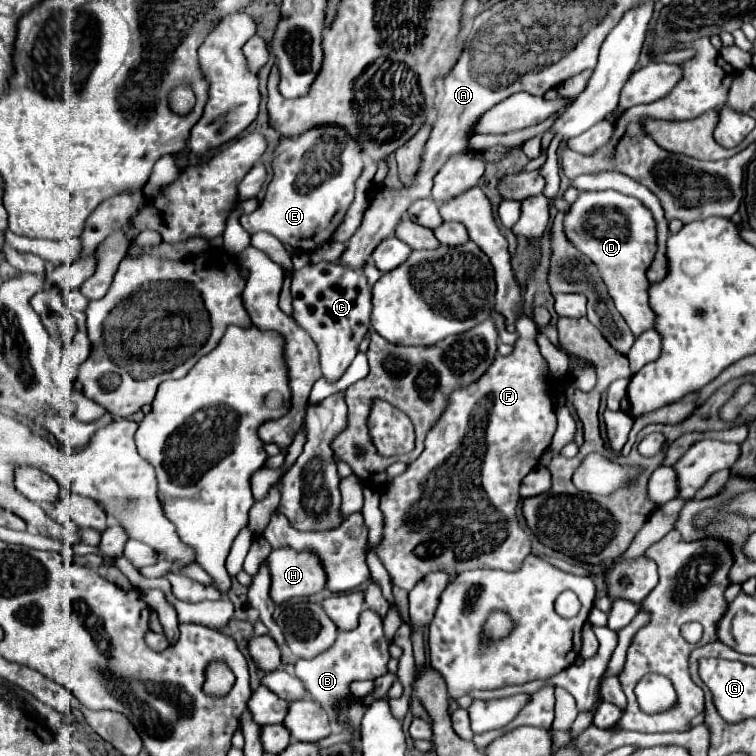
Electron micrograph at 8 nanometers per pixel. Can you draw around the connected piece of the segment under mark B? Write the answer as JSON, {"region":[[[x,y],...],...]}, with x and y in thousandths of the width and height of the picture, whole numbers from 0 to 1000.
{"region":[[[483,806],[475,816],[475,829],[467,835],[448,837],[446,848],[422,864],[414,872],[393,872],[388,880],[388,893],[396,896],[411,919],[414,927],[419,927],[425,935],[430,935],[435,954],[440,964],[464,964],[464,991],[475,996],[475,980],[478,980],[478,951],[483,940],[488,938],[480,933],[467,917],[464,903],[483,901],[483,898],[499,898],[512,890],[512,874],[515,874],[515,851],[507,843],[507,821],[499,811]]]}

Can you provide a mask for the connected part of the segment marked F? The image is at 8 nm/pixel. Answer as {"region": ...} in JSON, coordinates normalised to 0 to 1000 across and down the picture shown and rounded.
{"region":[[[689,414],[681,425],[681,435],[687,448],[679,456],[679,467],[657,472],[634,501],[594,522],[589,544],[562,578],[560,599],[541,612],[533,628],[513,634],[501,647],[503,675],[509,687],[507,710],[496,724],[488,724],[488,729],[501,737],[517,771],[528,779],[546,779],[549,771],[570,755],[586,755],[597,763],[618,753],[684,755],[702,729],[702,716],[697,705],[689,702],[681,681],[689,663],[687,639],[729,589],[737,554],[734,538],[721,520],[724,480],[708,456],[702,419]]]}

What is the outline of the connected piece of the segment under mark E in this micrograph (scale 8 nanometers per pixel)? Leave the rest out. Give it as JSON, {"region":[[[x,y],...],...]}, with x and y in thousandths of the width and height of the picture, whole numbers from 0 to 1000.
{"region":[[[419,165],[390,181],[372,181],[361,200],[358,221],[361,237],[353,245],[343,276],[321,284],[319,298],[329,311],[353,306],[377,327],[411,335],[438,316],[467,266],[470,237],[480,224],[478,194],[451,165]]]}

